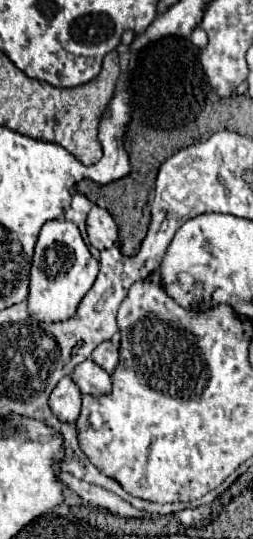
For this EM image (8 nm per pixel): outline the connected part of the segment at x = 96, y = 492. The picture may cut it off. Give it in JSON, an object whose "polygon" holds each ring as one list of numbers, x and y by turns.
{"polygon":[[61,471,57,477,59,477,59,481,61,481,67,489,71,489,73,493,77,493,77,495,79,495,83,501,87,501,89,505,97,505,97,507,109,509,111,513,121,515,121,517,141,517,141,515,145,515,145,511,133,509,129,503,125,503,125,501,119,499,117,495,113,495,111,491,105,491,105,489,101,489,101,487,89,485,89,483,85,483,85,481,79,481,79,479,75,479,73,475,63,473,63,471]]}

